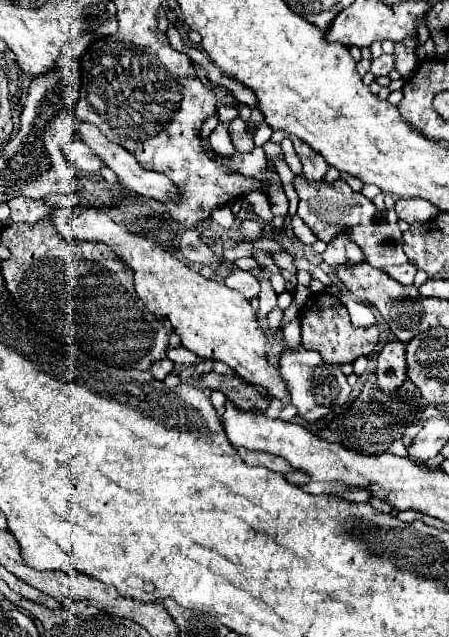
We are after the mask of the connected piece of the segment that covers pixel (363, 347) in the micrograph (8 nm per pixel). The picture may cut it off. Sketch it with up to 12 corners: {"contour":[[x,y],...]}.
{"contour":[[338,314],[338,332],[316,334],[314,344],[330,364],[368,356],[378,328],[356,328]]}

